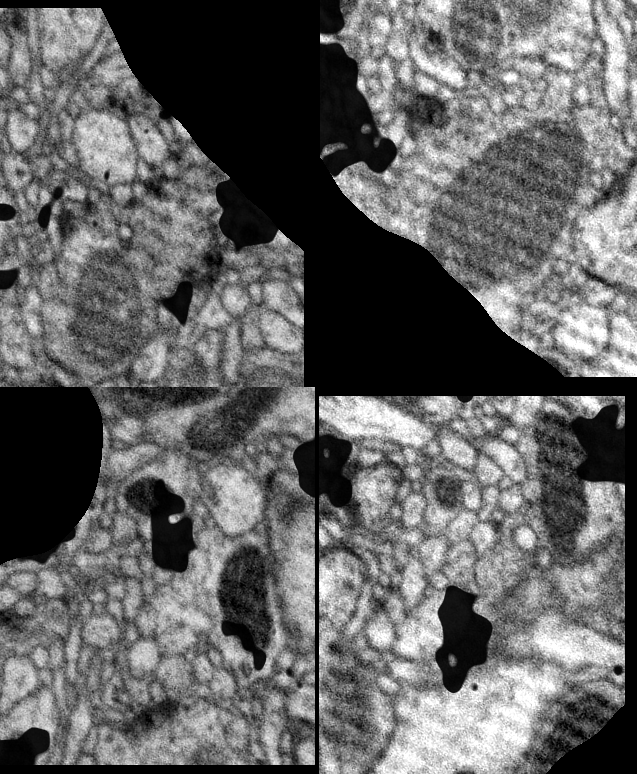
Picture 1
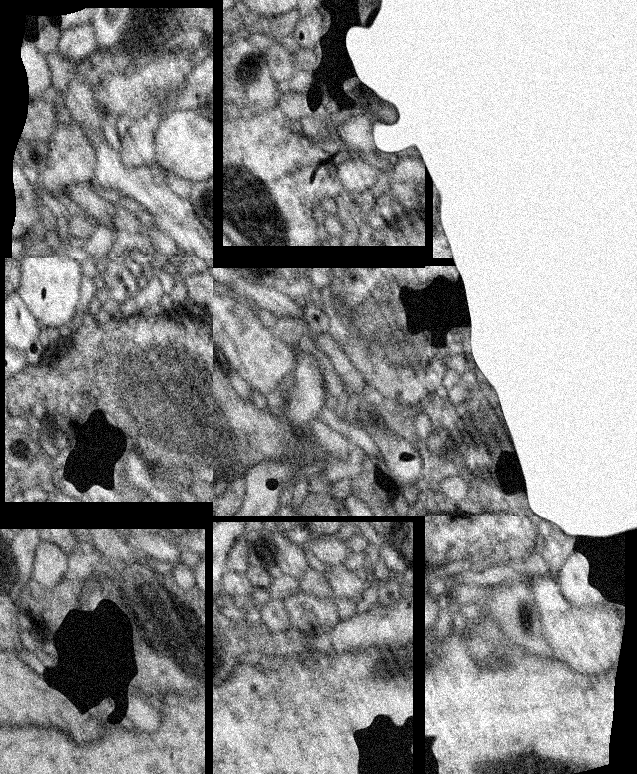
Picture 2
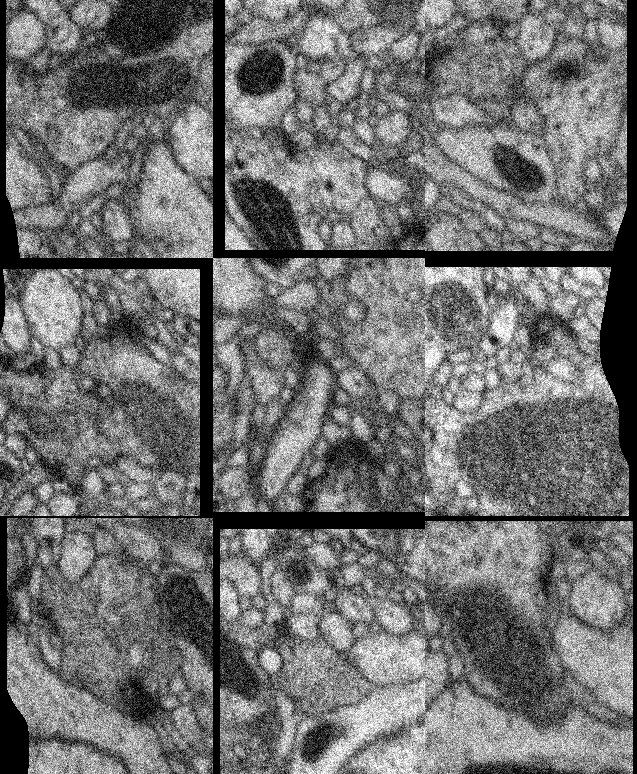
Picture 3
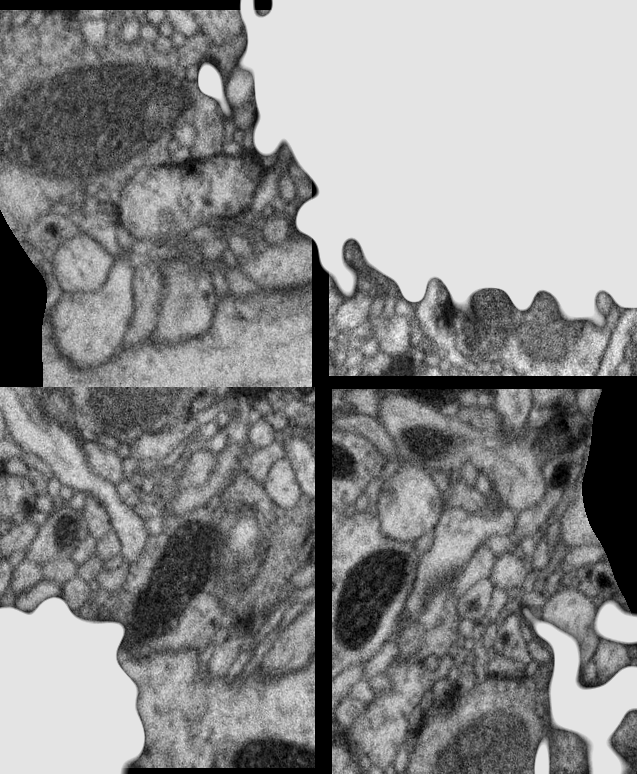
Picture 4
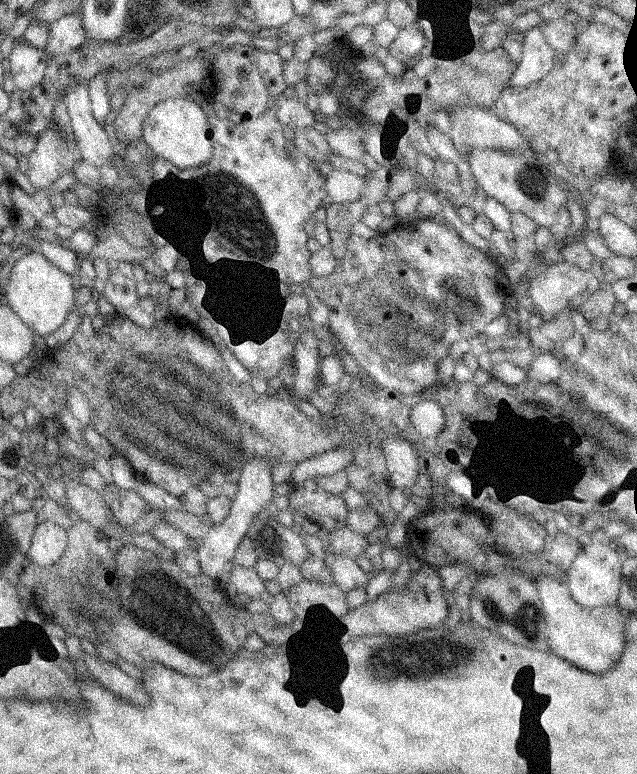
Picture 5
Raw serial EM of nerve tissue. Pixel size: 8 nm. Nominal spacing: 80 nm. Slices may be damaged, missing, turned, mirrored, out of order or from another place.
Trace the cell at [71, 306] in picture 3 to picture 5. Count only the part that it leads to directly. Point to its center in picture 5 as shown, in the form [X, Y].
[38, 293]

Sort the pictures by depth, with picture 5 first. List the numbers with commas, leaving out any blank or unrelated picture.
5, 2, 4, 1, 3

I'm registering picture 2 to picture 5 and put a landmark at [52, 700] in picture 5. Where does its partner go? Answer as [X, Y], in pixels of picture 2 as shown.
[50, 717]

